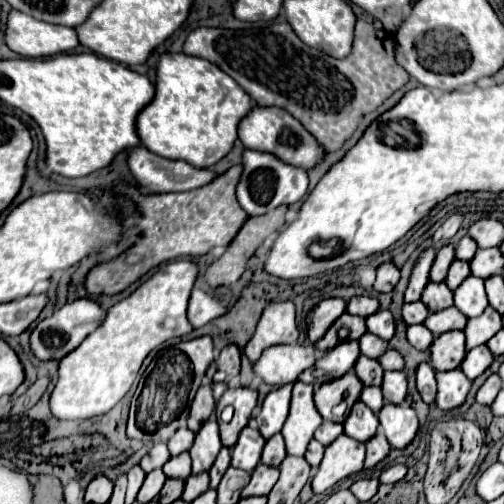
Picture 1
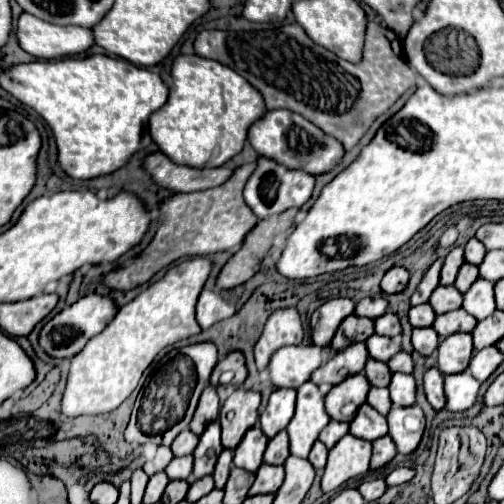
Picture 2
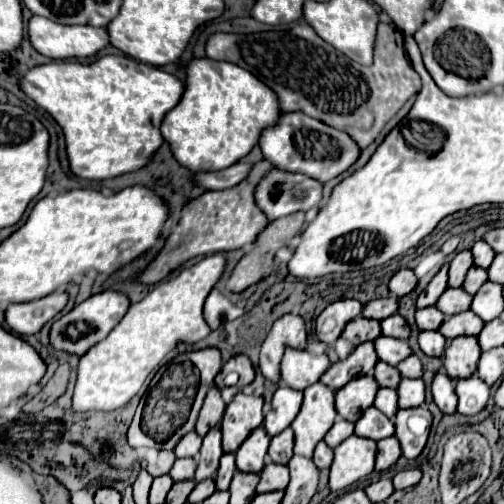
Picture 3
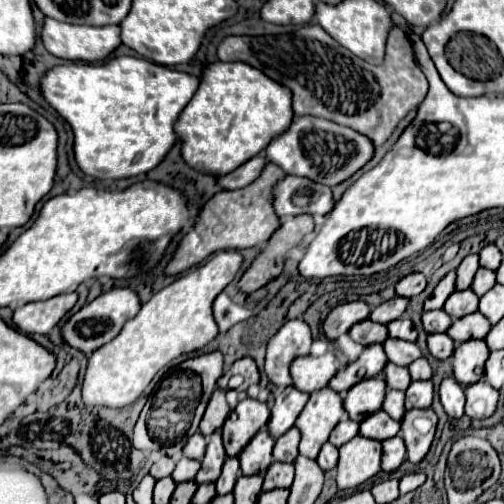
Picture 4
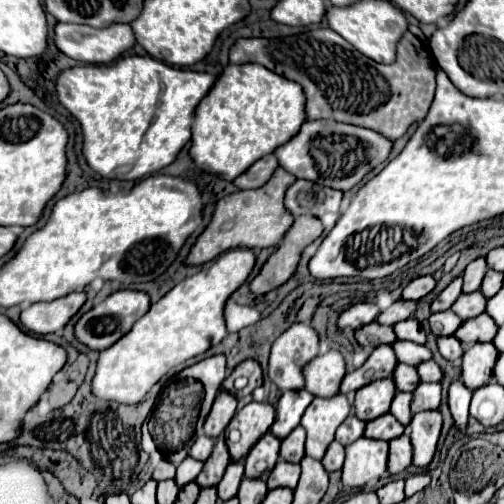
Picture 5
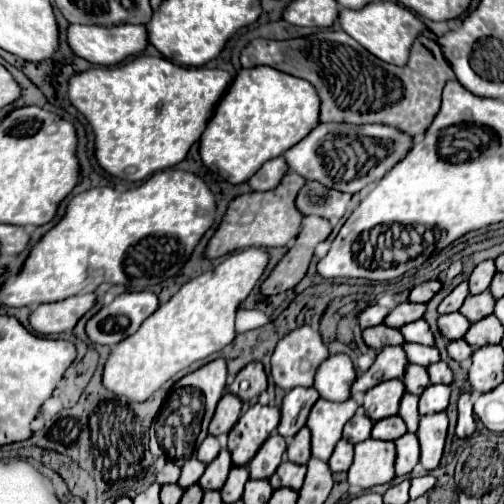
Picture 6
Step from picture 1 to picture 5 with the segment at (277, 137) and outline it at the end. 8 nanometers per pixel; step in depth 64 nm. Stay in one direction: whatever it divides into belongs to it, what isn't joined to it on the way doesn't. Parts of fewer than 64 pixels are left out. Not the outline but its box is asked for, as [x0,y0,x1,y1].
[272,120,392,190]

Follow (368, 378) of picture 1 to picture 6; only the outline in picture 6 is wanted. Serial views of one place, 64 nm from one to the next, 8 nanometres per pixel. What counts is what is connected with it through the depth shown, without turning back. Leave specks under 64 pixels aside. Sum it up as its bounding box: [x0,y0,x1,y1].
[402,364,430,396]

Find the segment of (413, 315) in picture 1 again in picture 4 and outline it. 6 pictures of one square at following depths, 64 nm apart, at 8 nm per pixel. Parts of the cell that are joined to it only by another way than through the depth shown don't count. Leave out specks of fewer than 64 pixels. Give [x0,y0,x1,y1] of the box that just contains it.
[422,310,452,332]

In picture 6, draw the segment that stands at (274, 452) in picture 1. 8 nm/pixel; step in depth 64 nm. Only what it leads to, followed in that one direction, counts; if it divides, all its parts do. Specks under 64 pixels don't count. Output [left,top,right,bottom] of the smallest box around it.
[286,428,310,464]

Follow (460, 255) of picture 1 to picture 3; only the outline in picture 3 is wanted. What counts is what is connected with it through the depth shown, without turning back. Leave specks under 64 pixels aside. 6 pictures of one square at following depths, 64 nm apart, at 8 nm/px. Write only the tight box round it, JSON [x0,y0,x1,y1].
[470,240,494,268]

